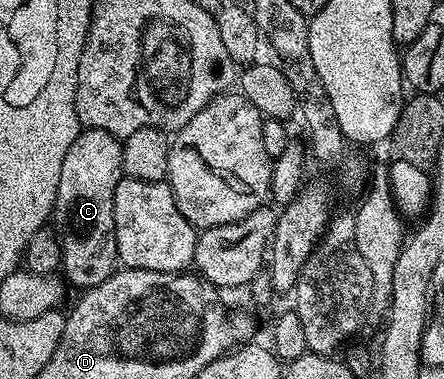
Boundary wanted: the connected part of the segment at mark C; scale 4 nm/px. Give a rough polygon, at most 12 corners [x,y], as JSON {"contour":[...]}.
{"contour":[[83,128],[60,167],[52,228],[78,291],[119,264],[122,141]]}

